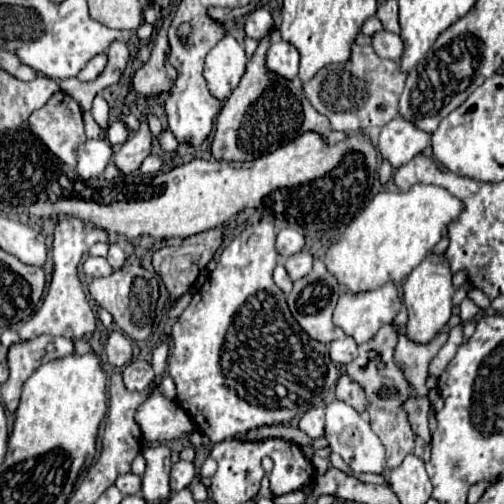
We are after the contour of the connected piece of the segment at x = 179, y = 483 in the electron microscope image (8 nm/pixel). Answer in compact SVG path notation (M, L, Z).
M179 460L177 464L173 464L173 470L171 470L171 482L169 482L171 484L171 492L179 492L179 490L187 488L193 478L195 478L193 462Z

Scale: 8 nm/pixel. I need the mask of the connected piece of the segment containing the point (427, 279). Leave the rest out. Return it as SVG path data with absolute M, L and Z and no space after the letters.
M429 254L405 280L403 284L403 302L409 312L409 322L407 322L407 336L413 342L429 342L433 336L447 324L451 318L451 298L455 294L455 288L451 284L451 268L449 262L445 260L443 254Z

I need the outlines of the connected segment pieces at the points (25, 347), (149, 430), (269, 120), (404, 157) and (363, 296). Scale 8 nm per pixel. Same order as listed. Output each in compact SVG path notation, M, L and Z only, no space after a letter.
M39 336L29 342L19 342L9 348L9 378L1 384L1 398L7 410L15 412L21 396L21 388L25 380L31 376L35 368L43 362L55 360L59 356L73 354L73 342L67 338Z
M167 338L153 352L151 366L155 370L155 378L153 378L155 388L149 390L147 400L139 406L135 414L135 422L139 424L143 438L149 442L169 442L193 430L193 422L189 422L187 412L177 402L167 400L161 392L161 376L165 374L167 368L169 340L171 338Z
M271 34L259 40L259 46L255 54L247 62L245 76L241 78L239 86L231 92L231 96L225 100L215 126L215 138L211 144L211 154L215 160L255 160L261 154L269 150L277 150L285 142L291 142L303 132L317 132L323 136L327 144L337 144L345 140L347 136L343 132L333 132L329 128L329 122L325 116L317 116L317 110L305 100L305 92L301 88L301 82L287 80L283 76L277 76L275 72L269 72L265 66L265 52L269 48Z
M403 116L393 118L379 134L379 152L385 160L391 162L393 168L399 168L413 160L413 156L421 154L429 146L429 134L419 130L415 124L405 120Z
M387 282L383 284L381 288L377 290L367 290L367 292L359 292L359 294L353 294L349 290L341 290L341 296L339 296L339 302L337 302L337 308L333 312L333 322L351 338L355 338L357 344L365 344L369 342L377 330L383 326L383 324L391 324L397 316L401 308L401 300L399 300L399 292L397 292L397 286L393 282Z

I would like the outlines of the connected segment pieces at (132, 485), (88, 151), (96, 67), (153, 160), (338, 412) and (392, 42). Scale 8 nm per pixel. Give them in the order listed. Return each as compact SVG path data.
M127 472L127 474L119 474L117 476L117 482L115 486L119 488L119 492L123 496L131 496L131 494L137 494L141 490L141 478L133 472Z
M97 138L97 140L85 140L79 146L79 160L75 166L75 172L83 178L83 180L91 180L91 178L99 178L101 172L105 170L105 166L111 162L109 156L113 154L109 142L105 138Z
M97 54L97 56L93 56L93 58L85 64L85 68L77 74L77 78L83 80L83 82L95 80L95 78L103 72L105 64L107 64L107 56L105 56L105 54Z
M147 156L143 162L145 162L145 174L155 174L157 170L163 168L165 158L161 158L161 156Z
M331 402L325 408L325 438L333 452L337 452L355 472L371 472L371 474L383 474L385 470L385 448L381 440L373 434L369 428L369 422L361 418L349 404L345 402Z
M375 32L371 36L371 46L373 50L381 56L381 58L389 58L389 60L399 60L401 58L401 52L403 52L403 44L401 44L401 38L393 32Z

